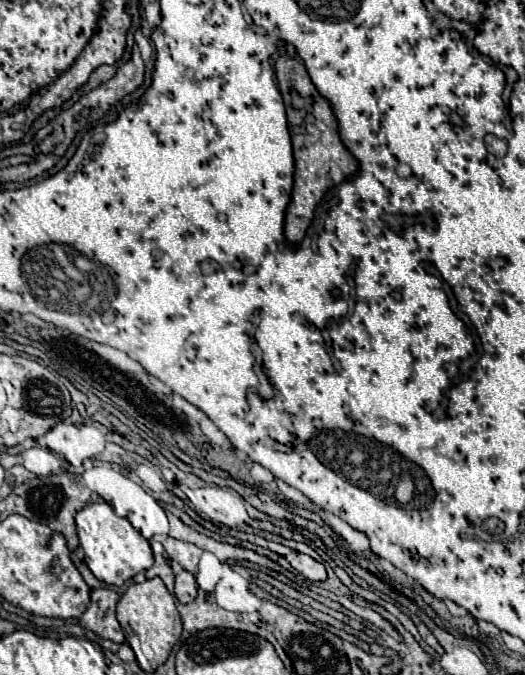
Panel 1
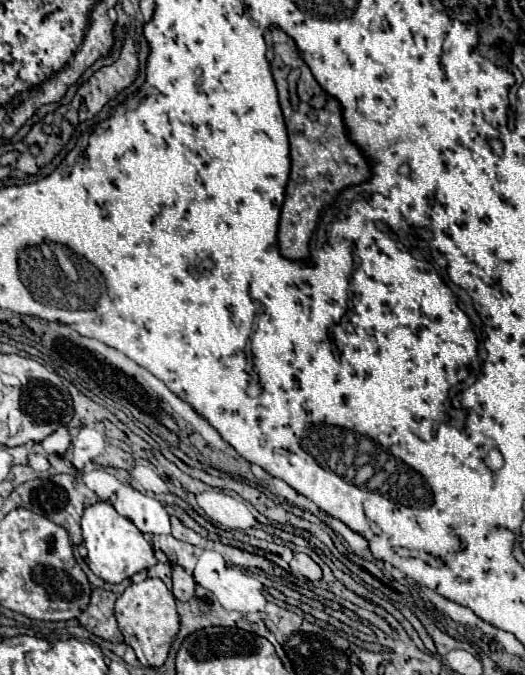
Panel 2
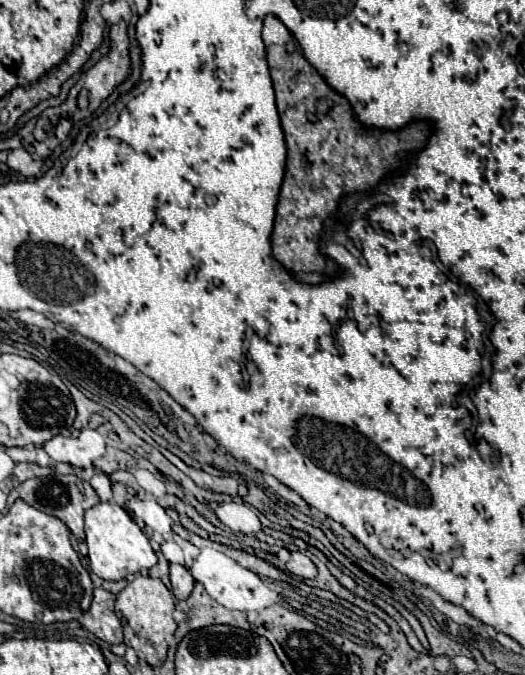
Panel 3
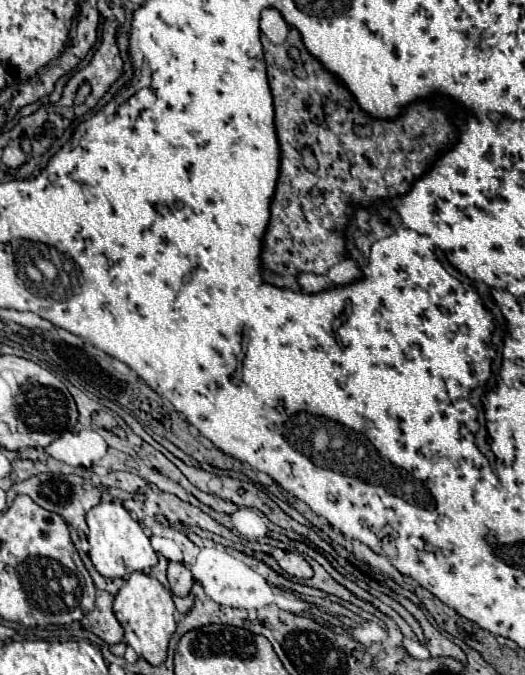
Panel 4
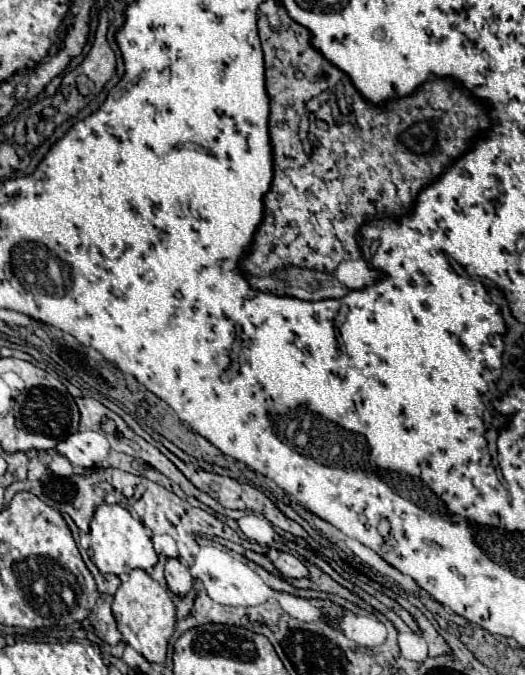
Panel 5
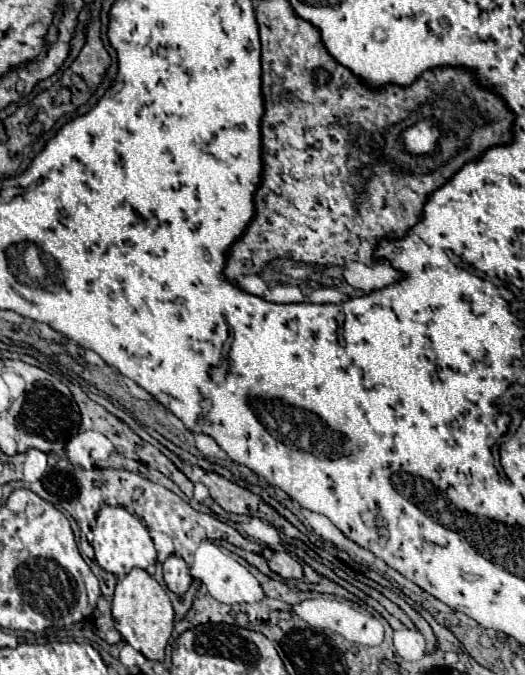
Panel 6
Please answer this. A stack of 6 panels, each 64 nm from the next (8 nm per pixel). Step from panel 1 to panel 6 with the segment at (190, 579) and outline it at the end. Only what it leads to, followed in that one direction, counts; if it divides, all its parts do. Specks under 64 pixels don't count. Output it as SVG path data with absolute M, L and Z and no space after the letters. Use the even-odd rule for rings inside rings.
M172 554L166 562L164 562L164 582L166 586L174 592L174 594L184 594L192 582L192 576L190 576L190 570L186 566L186 562Z

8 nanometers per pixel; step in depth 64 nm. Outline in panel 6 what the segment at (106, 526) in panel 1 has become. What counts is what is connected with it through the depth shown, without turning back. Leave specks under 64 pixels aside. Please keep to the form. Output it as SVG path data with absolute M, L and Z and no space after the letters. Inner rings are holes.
M104 506L96 518L94 526L94 540L92 546L96 550L96 562L114 576L124 576L132 568L150 568L156 564L156 548L140 518L132 516L122 506Z

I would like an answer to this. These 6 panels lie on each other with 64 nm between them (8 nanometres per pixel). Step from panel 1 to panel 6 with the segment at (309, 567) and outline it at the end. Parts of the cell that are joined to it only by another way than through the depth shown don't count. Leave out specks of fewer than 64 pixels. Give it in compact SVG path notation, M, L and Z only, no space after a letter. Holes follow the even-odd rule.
M274 552L268 558L268 566L282 578L296 578L296 580L302 578L302 566L286 552Z

